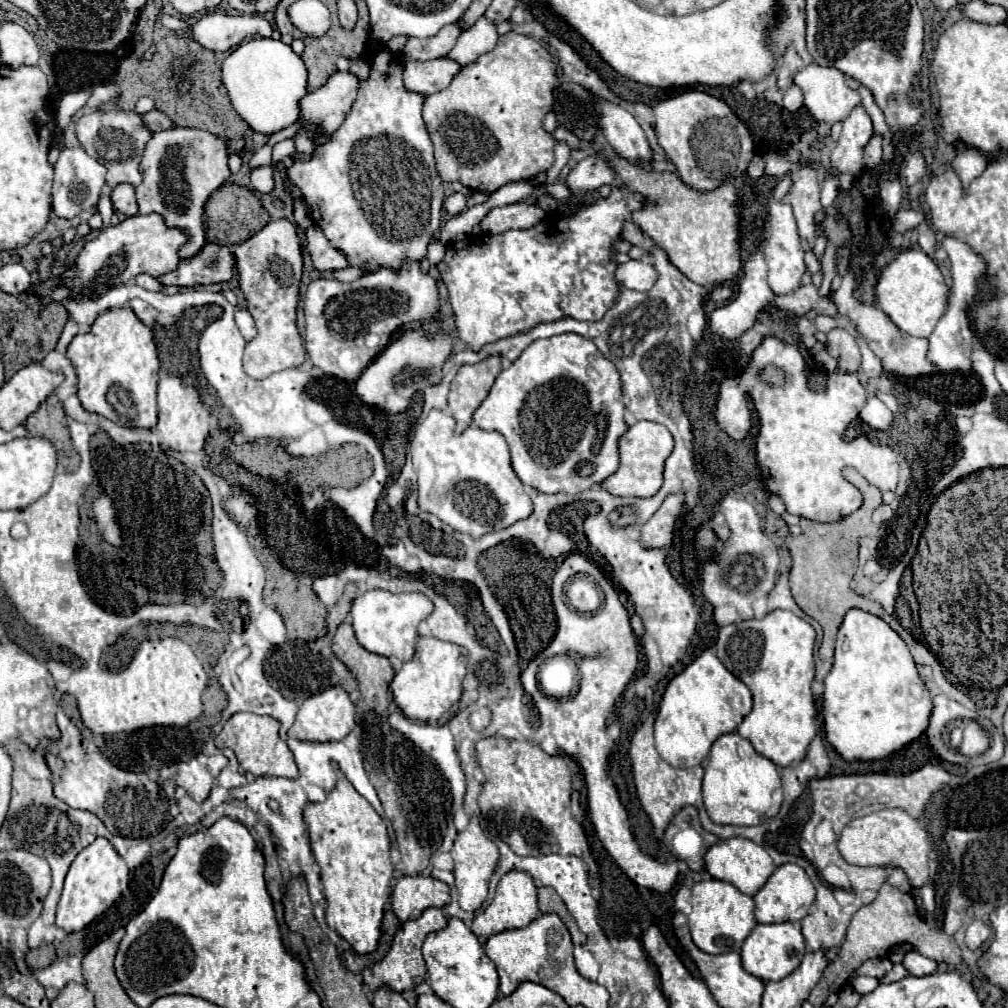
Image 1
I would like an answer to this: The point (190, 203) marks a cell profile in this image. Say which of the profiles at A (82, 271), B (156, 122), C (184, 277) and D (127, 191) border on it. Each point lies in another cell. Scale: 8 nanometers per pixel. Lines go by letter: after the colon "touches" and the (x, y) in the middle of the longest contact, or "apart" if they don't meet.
A: touches (171, 225)
B: touches (162, 129)
C: touches (196, 254)
D: touches (136, 199)

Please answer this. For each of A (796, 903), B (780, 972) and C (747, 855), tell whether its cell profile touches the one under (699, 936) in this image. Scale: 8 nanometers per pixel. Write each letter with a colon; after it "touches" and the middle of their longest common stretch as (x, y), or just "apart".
A: touches (754, 910)
B: touches (746, 937)
C: touches (732, 885)

